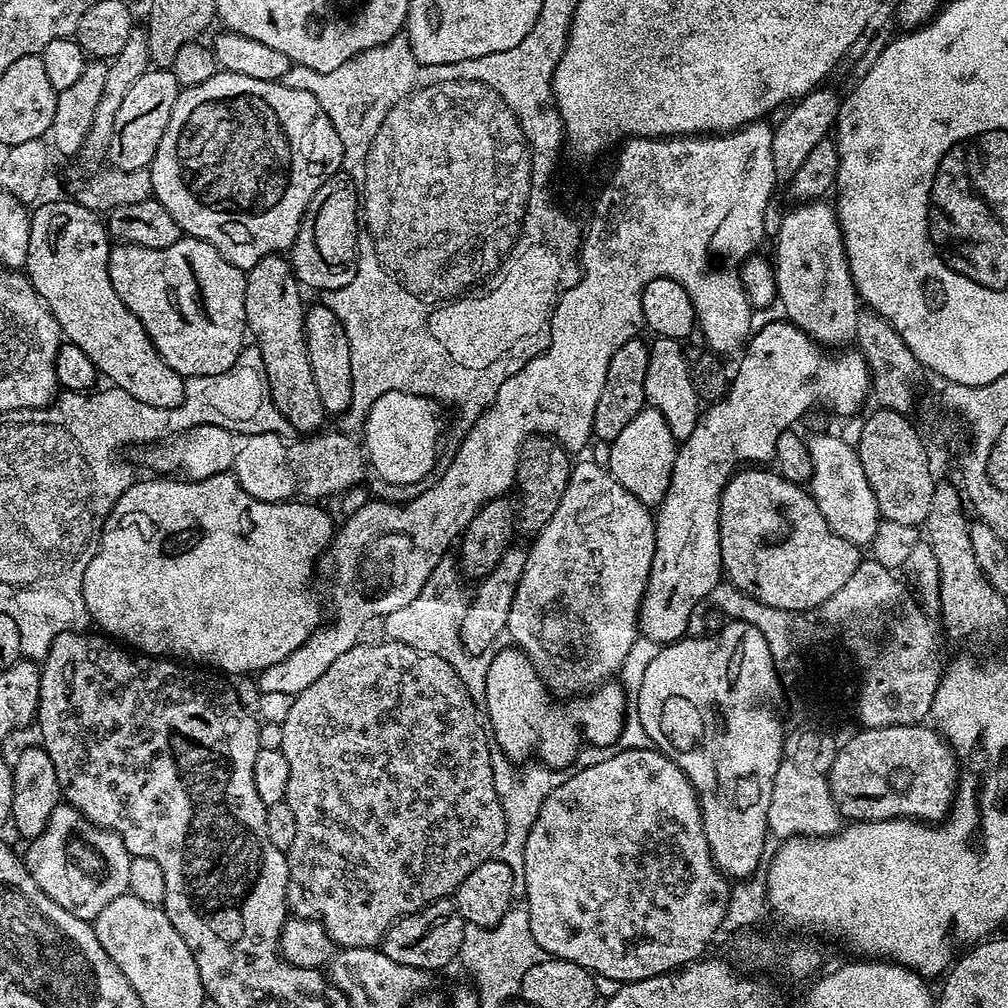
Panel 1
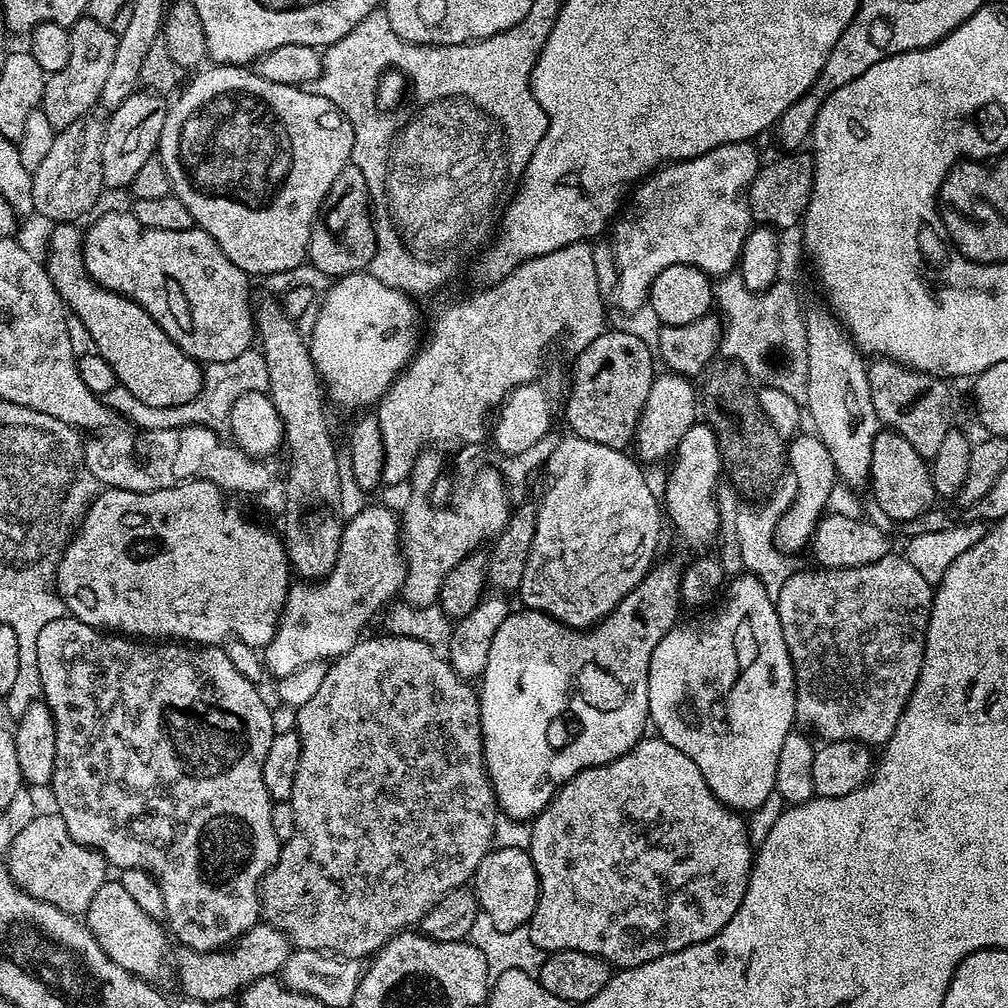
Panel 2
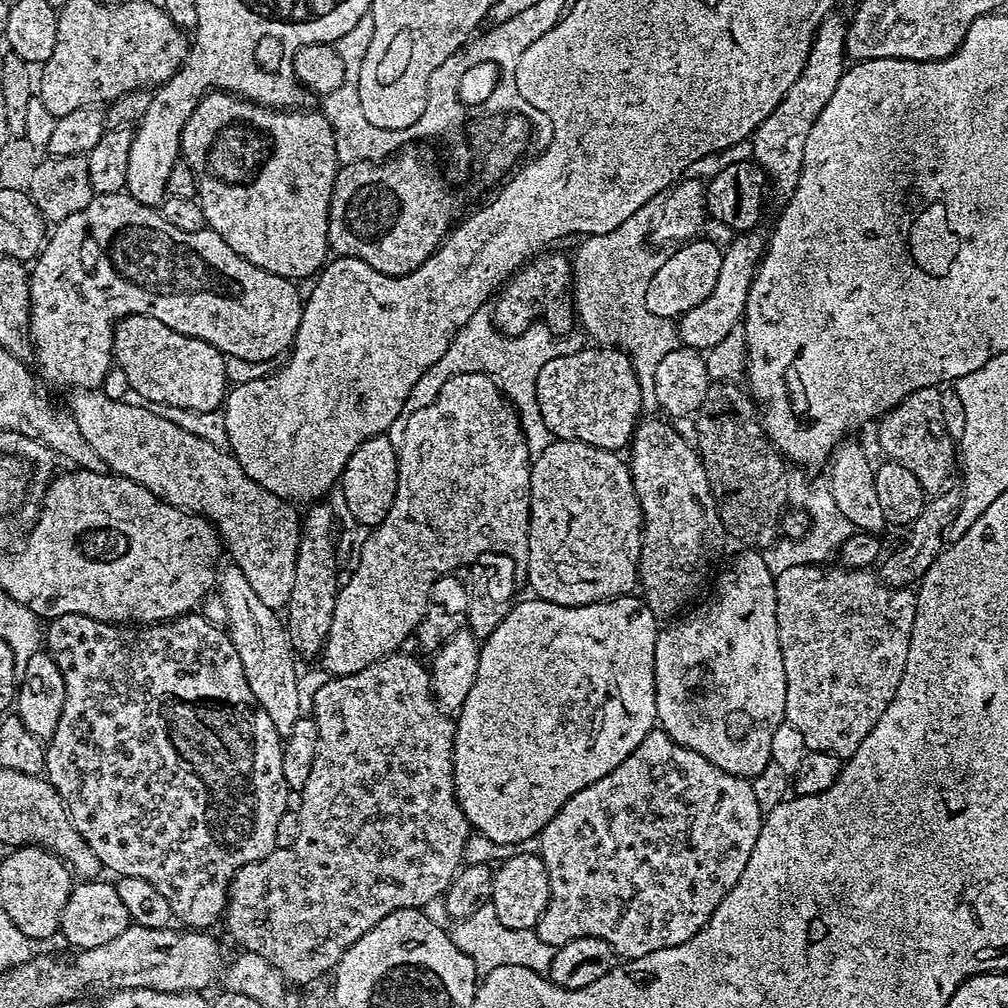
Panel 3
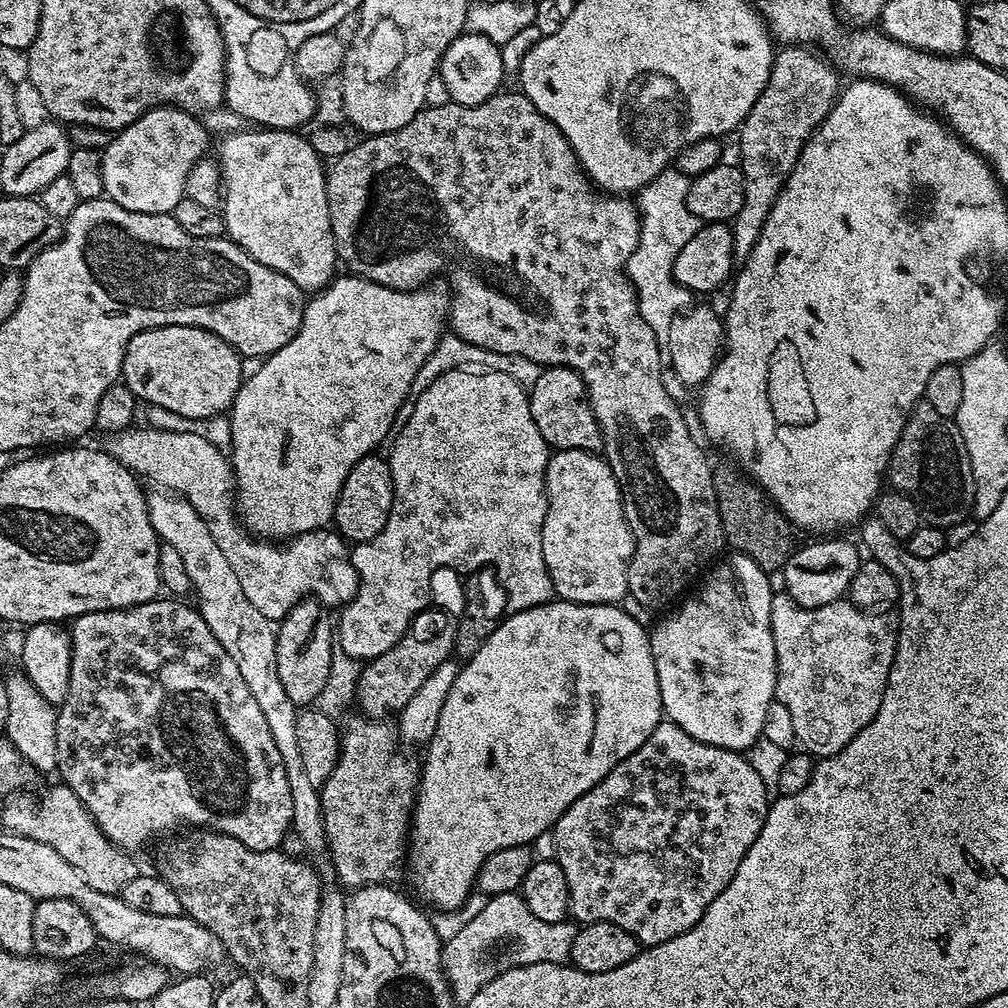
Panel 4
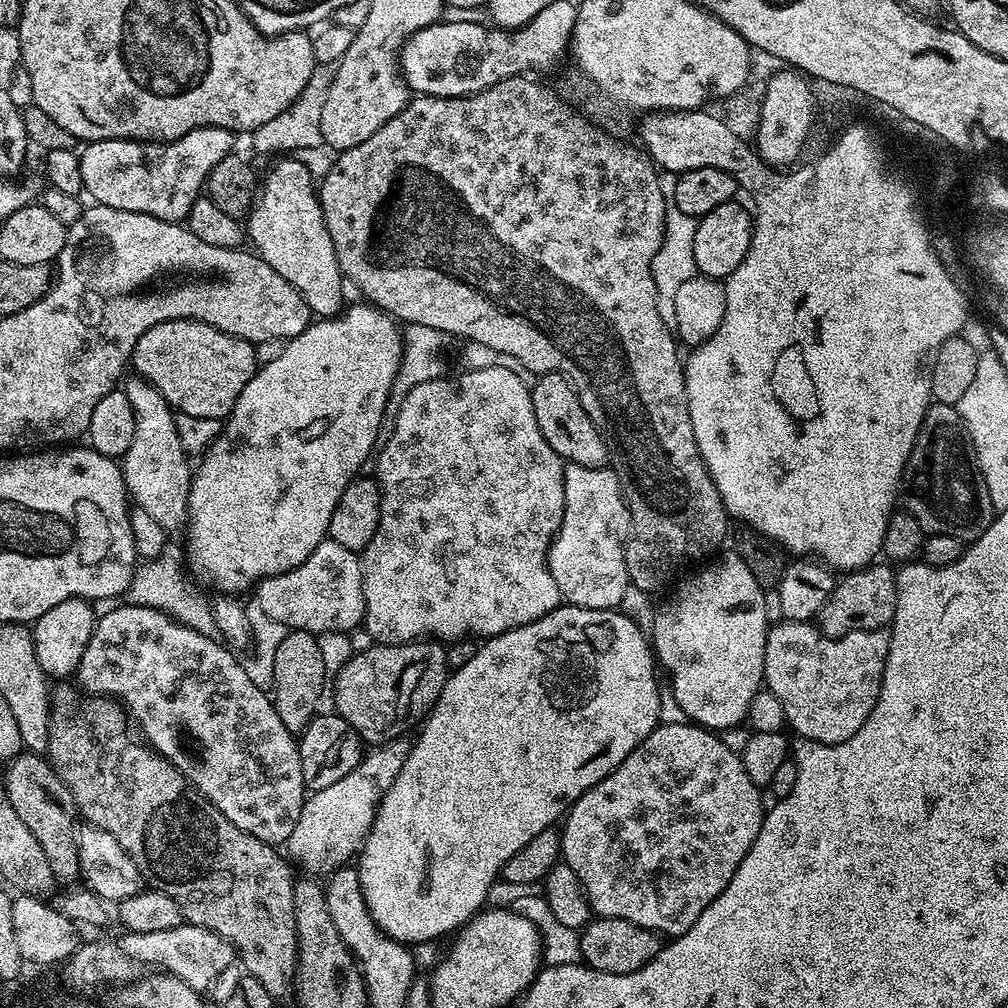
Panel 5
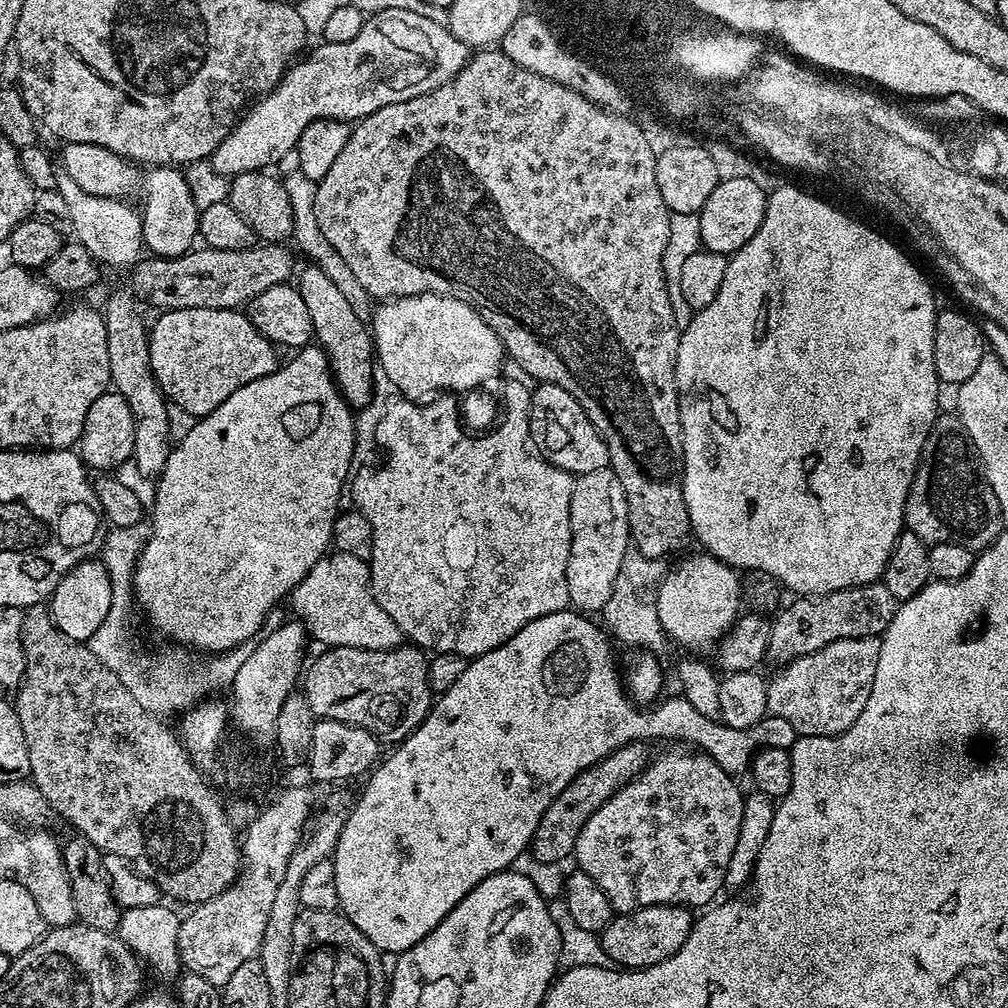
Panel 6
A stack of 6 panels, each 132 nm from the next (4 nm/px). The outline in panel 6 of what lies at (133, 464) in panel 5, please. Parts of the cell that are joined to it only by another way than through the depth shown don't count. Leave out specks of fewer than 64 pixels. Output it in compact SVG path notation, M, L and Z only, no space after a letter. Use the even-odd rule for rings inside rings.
M66 174L57 175L55 187L70 206L70 214L74 217L72 232L75 239L86 246L86 250L90 250L90 254L101 265L109 264L112 268L127 269L141 259L142 249L145 247L144 221L137 209L135 212L130 205L123 204L123 199L115 196L90 194ZM124 286L108 296L108 305L102 308L104 325L106 326L106 344L110 358L111 387L130 402L130 410L136 419L134 430L134 450L132 460L134 467L143 476L159 477L166 466L166 458L170 451L170 439L173 435L172 425L168 423L169 401L160 384L156 381L154 370L150 366L150 350L148 349L149 325L140 317L138 301L131 287Z

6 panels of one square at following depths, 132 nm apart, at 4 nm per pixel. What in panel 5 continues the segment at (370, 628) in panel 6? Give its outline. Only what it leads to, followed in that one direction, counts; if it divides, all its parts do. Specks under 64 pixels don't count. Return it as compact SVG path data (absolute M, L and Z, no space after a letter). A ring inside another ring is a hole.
M325 538L320 545L302 562L302 566L286 570L277 576L268 576L255 585L255 607L262 609L277 622L282 622L289 630L299 630L321 634L320 632L348 632L360 628L364 623L364 575L360 569L361 557L338 546L338 542Z

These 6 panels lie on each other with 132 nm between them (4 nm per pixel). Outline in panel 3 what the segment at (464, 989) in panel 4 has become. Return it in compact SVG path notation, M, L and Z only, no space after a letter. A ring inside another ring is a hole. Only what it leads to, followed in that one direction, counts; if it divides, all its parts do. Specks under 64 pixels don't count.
M491 902L481 904L470 918L457 921L453 927L455 928L450 934L452 940L475 962L476 969L481 975L502 965L522 965L527 969L547 975L556 953L553 945L544 942L535 929L511 930L510 927L504 927Z

